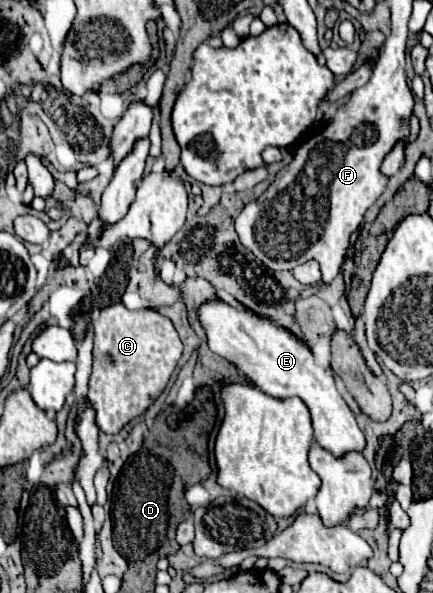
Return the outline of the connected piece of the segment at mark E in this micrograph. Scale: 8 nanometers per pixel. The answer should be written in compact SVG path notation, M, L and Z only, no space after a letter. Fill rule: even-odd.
M207 302L201 306L201 322L207 330L207 342L209 342L209 348L227 358L229 362L233 362L237 368L239 368L239 374L247 376L259 390L263 390L265 394L277 398L277 400L287 400L287 398L301 398L305 402L305 406L309 408L311 412L311 418L313 418L313 428L315 428L315 442L327 450L329 454L333 454L335 458L341 458L345 456L347 452L363 452L365 450L365 436L363 432L359 430L357 426L357 420L351 412L351 408L347 406L347 402L343 400L337 384L335 384L335 378L325 370L321 368L315 360L313 360L313 354L303 348L289 332L281 330L273 320L269 318L263 318L263 316L257 316L241 306L231 306L231 304L225 304L225 302Z

